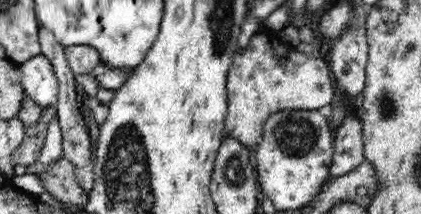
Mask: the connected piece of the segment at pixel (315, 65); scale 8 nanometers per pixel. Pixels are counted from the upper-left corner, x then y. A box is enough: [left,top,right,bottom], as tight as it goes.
[222,30,334,147]

